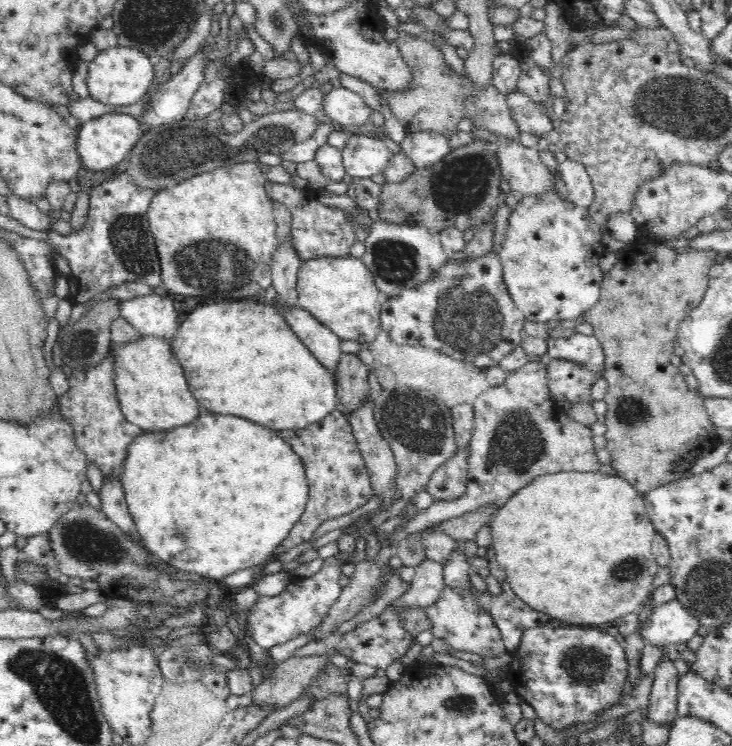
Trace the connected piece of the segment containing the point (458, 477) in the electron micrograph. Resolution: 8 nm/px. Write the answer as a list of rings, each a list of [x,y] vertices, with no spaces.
[[[466,445],[439,466],[426,484],[426,490],[436,501],[460,498],[465,491],[470,464],[470,447]]]

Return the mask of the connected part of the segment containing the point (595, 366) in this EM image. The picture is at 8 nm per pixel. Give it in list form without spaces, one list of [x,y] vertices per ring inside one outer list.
[[[576,333],[571,337],[547,339],[548,353],[552,359],[564,359],[579,364],[594,374],[604,373],[606,353],[596,336]]]

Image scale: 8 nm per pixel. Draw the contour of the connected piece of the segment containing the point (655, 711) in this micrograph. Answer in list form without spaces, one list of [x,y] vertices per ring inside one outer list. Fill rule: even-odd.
[[[663,659],[654,674],[654,684],[644,713],[650,722],[672,729],[676,718],[679,717],[680,674],[674,662],[668,659]]]

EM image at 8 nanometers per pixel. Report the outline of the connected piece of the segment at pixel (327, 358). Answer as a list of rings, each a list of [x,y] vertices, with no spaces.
[[[297,304],[288,307],[282,315],[295,335],[335,376],[335,368],[341,351],[341,338],[336,336],[332,329],[318,321],[312,313]]]

